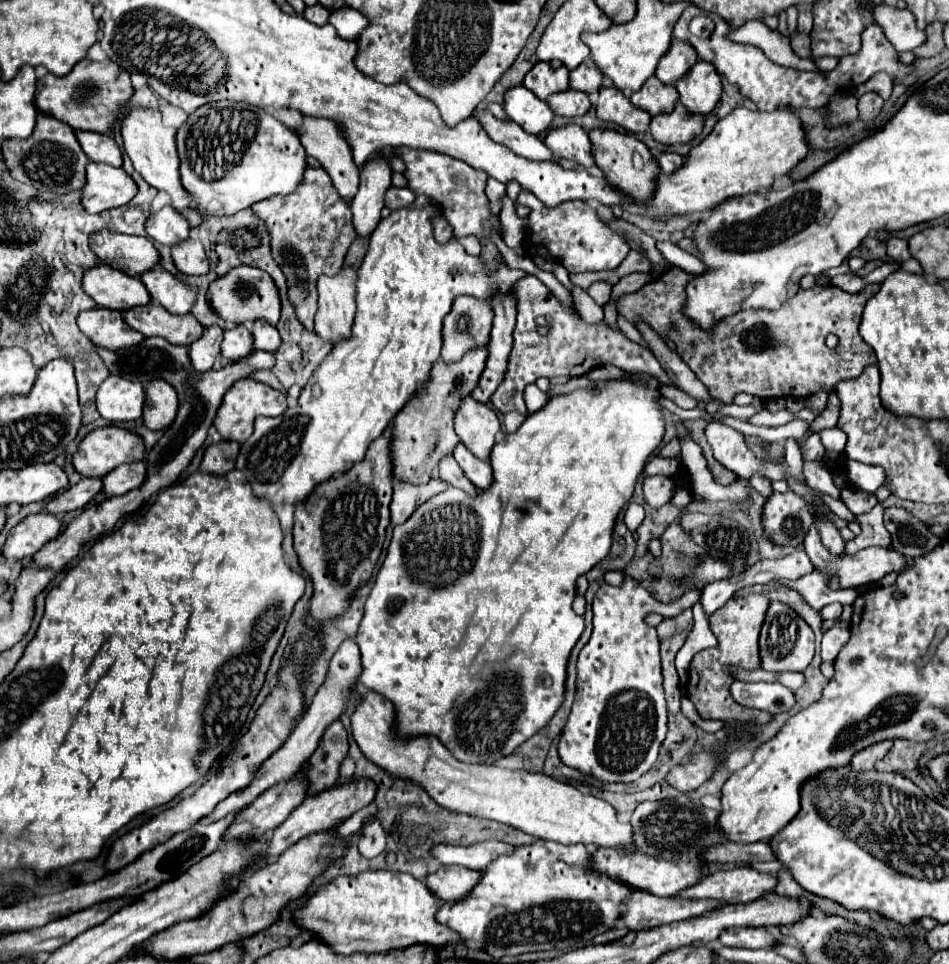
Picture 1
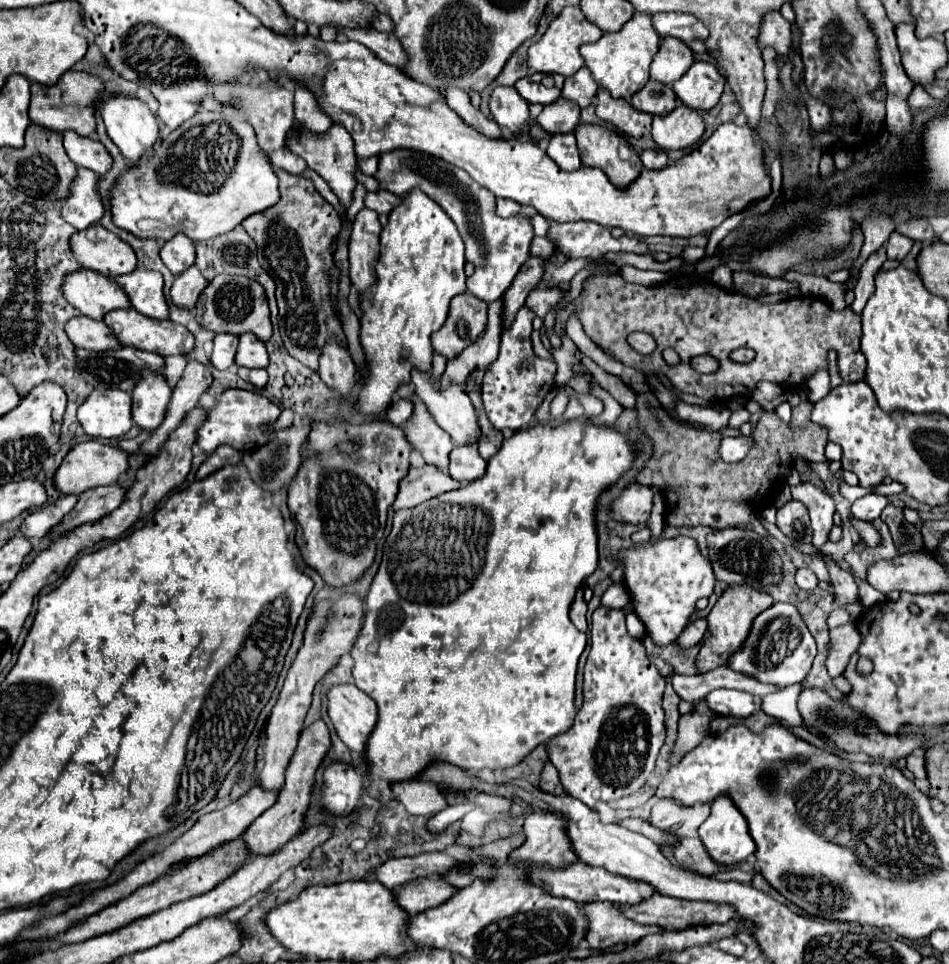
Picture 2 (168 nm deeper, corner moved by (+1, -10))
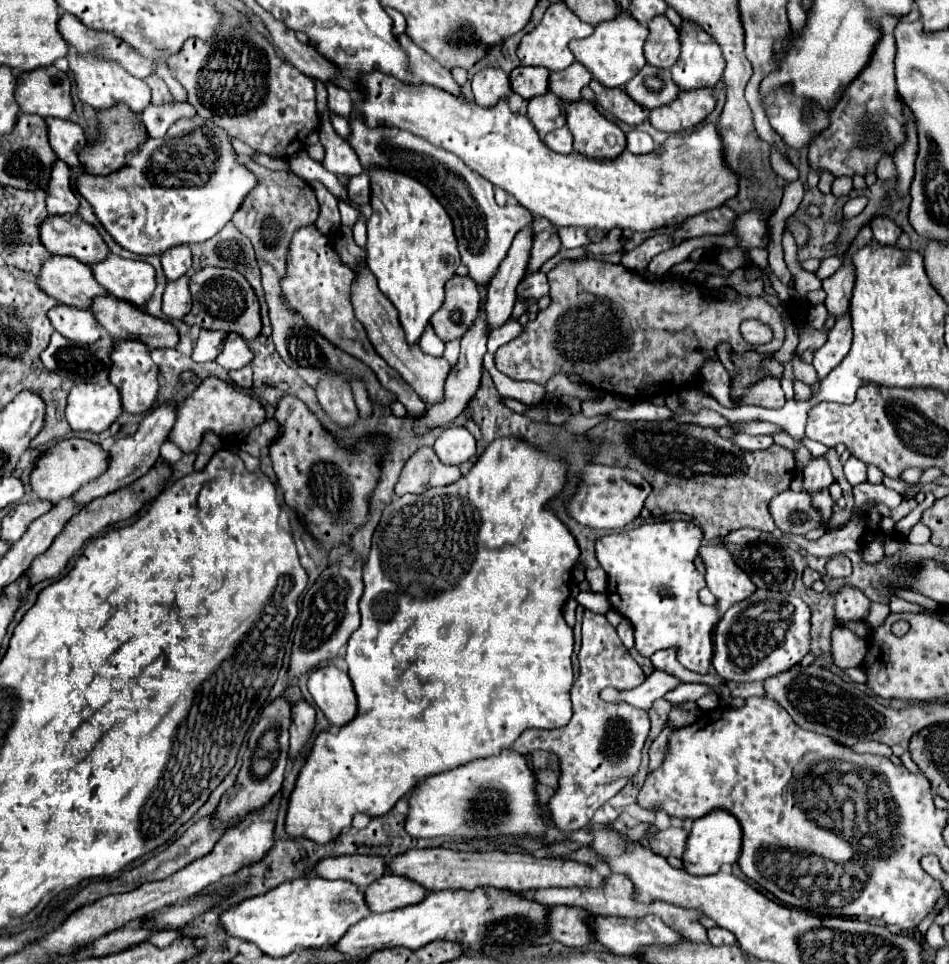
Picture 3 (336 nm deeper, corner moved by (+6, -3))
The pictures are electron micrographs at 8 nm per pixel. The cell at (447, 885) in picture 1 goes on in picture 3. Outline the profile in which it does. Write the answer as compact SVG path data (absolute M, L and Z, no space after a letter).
M384 874L380 880L366 888L366 902L372 908L372 912L388 912L410 904L418 904L426 896L426 888L420 888L416 882L396 874Z

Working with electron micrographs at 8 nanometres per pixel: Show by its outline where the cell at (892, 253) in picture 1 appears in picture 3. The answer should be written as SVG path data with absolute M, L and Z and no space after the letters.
M884 216L872 218L872 230L874 230L874 240L884 246L894 246L898 236L902 234L902 230L890 218Z

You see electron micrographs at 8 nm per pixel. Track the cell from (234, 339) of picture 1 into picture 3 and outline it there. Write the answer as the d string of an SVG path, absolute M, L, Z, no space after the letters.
M200 330L200 338L194 348L194 360L196 362L214 362L220 354L220 348L226 340L226 332L220 330Z

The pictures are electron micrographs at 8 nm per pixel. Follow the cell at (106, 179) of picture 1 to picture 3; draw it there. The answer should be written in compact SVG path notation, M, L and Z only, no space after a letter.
M62 160L54 162L52 168L52 176L50 176L50 184L48 184L48 196L46 196L46 208L50 214L74 214L80 206L72 184L70 184L70 172L72 168L68 168L68 164L64 164Z

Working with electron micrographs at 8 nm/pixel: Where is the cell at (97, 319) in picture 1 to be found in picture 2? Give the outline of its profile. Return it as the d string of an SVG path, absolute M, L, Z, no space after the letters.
M83 315L69 319L65 325L65 331L67 331L67 337L71 339L71 343L81 349L105 351L105 349L119 347L117 337L103 321L95 321L95 319L83 317Z

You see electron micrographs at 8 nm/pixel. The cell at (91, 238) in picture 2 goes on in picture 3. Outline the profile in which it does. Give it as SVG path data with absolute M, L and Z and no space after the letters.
M48 216L40 226L40 240L52 254L72 256L84 264L96 264L110 254L98 230L74 216Z

